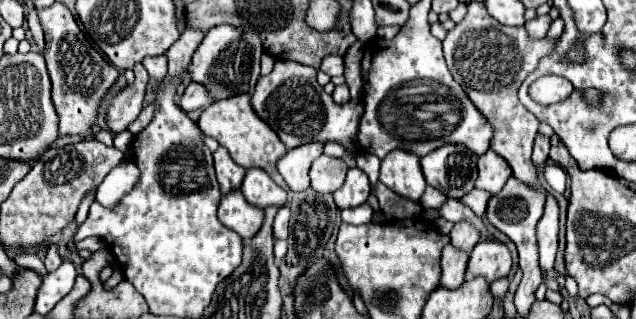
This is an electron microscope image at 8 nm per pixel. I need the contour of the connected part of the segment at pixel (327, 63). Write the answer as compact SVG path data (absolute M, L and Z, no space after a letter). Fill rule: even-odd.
M328 55L322 60L322 66L320 66L322 72L326 72L328 76L341 76L344 74L344 59L339 55Z

